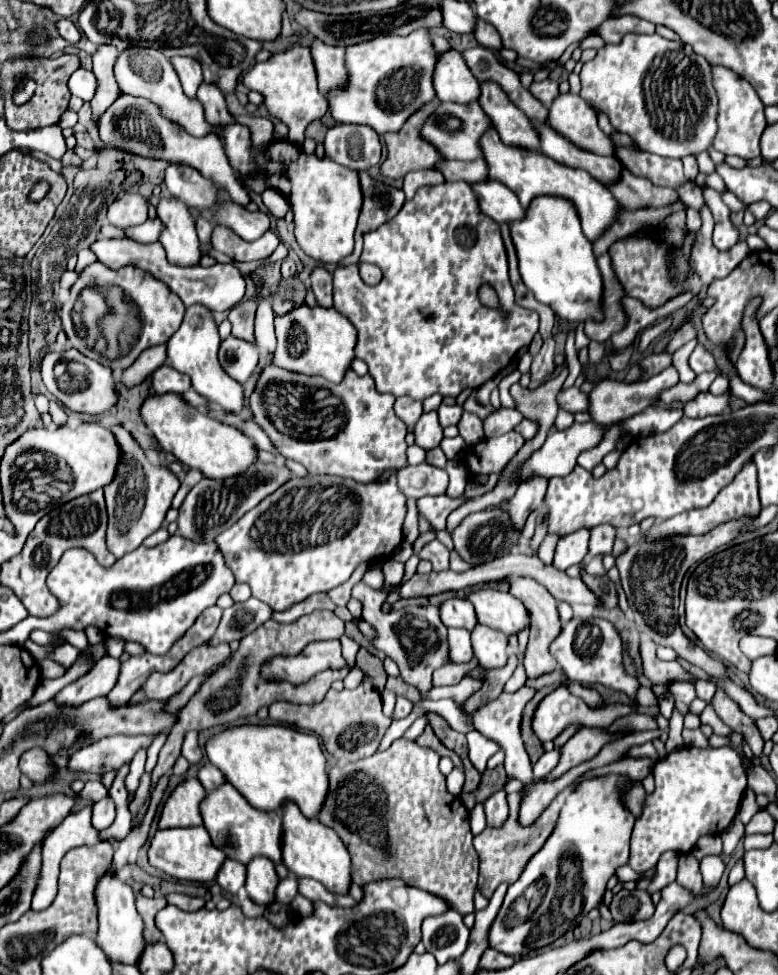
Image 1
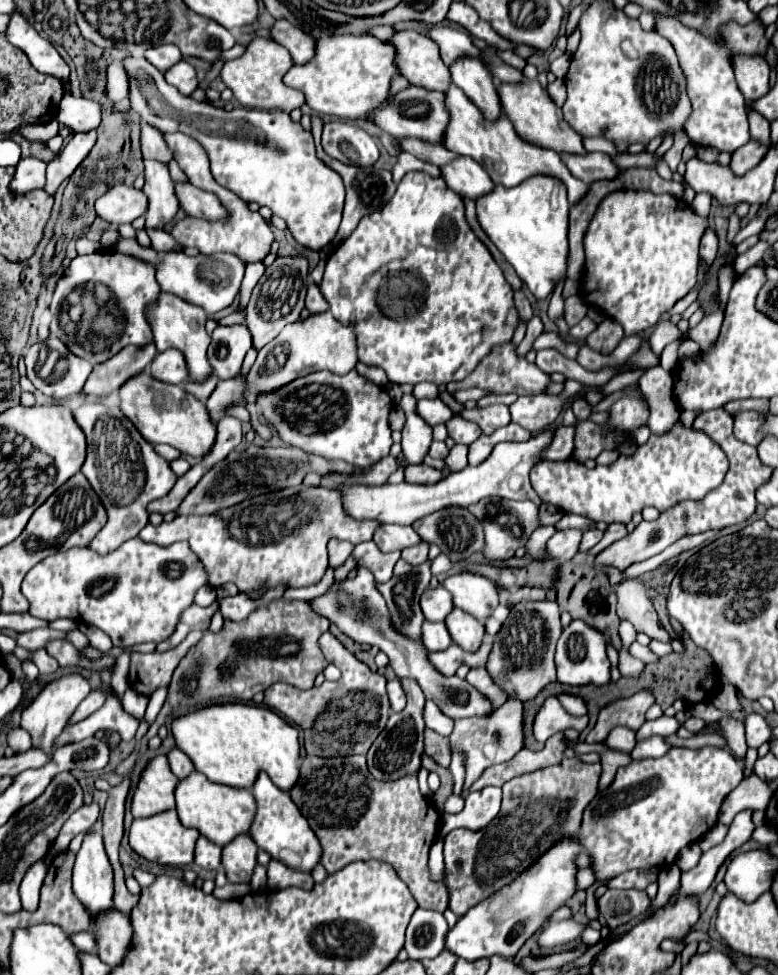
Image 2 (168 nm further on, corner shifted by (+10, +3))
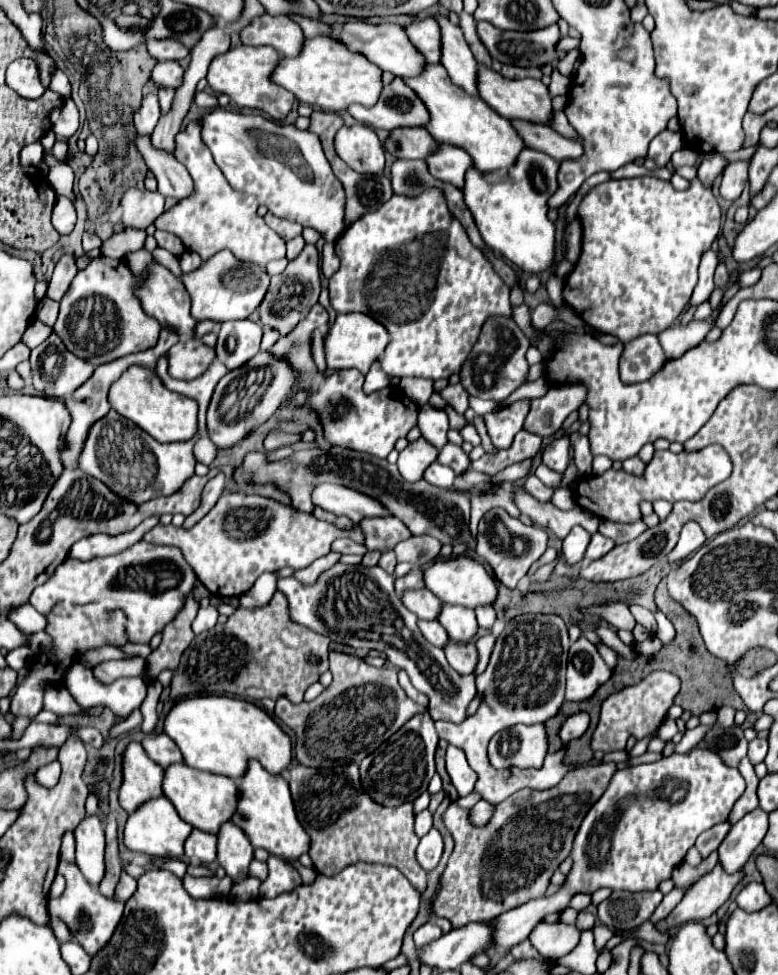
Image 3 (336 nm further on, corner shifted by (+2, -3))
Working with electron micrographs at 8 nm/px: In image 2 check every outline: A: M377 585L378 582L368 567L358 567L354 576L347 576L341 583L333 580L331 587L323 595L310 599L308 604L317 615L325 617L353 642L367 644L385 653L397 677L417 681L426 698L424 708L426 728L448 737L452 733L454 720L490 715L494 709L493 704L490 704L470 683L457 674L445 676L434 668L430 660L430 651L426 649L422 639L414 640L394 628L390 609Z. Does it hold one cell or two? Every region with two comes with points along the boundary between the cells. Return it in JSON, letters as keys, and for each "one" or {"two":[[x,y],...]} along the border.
{"A":{"two":[[426,700],[430,699],[453,720]]}}

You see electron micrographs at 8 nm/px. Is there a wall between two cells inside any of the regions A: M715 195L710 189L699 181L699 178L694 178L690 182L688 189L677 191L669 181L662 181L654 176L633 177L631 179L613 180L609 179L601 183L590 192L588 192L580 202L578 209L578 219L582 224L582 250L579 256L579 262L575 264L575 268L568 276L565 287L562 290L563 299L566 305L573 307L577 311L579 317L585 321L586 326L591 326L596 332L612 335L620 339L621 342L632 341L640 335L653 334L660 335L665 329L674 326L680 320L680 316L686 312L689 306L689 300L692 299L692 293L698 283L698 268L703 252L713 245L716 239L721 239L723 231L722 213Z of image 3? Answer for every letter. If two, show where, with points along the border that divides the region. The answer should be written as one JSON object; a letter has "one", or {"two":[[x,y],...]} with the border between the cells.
{"A":"one"}

